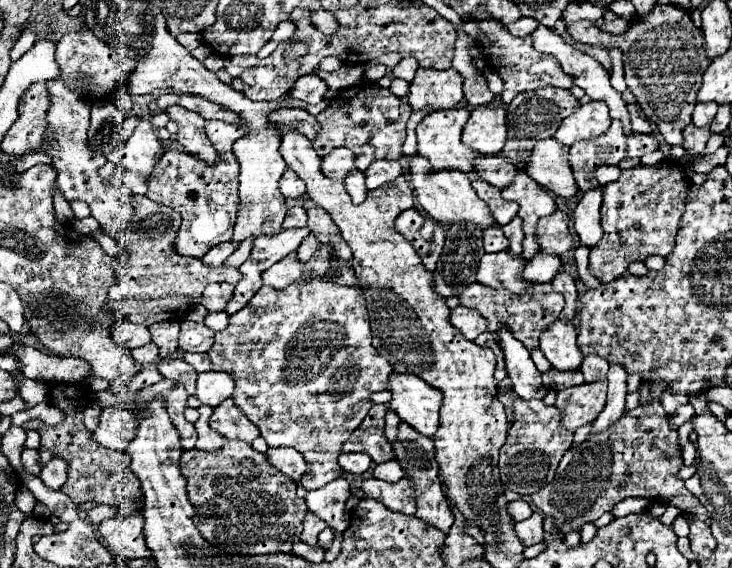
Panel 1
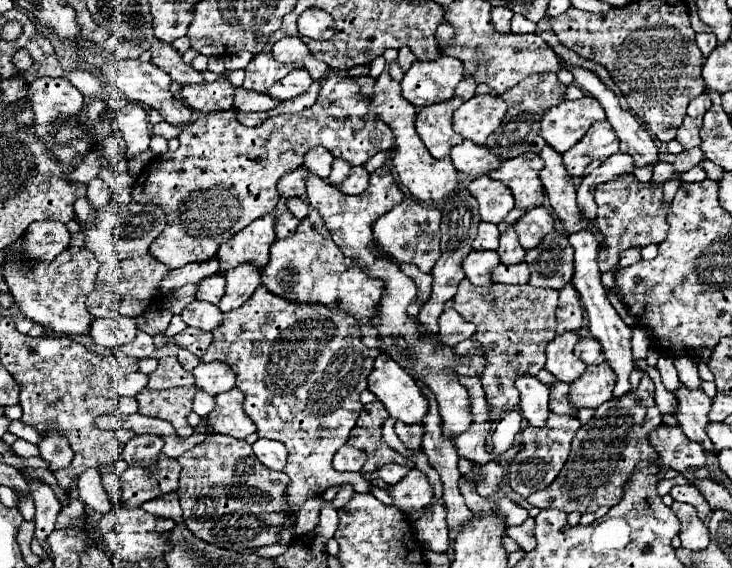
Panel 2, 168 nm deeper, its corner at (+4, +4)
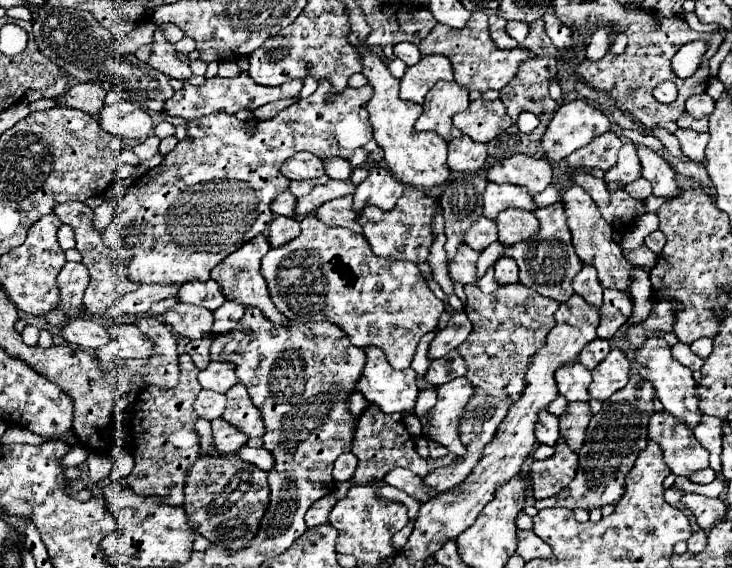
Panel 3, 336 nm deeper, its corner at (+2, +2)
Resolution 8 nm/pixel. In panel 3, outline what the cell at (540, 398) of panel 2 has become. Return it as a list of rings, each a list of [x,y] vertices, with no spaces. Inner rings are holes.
[[[541,412],[535,434],[537,434],[539,444],[555,446],[557,440],[559,440],[559,420],[553,414],[549,414],[549,412]]]

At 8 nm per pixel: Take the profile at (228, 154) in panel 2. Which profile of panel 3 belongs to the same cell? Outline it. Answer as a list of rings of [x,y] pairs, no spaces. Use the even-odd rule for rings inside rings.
[[[321,80],[317,92],[309,98],[291,104],[283,112],[279,112],[271,120],[237,120],[235,116],[213,112],[211,116],[191,120],[187,124],[187,138],[181,140],[173,152],[169,152],[159,166],[149,170],[147,174],[139,176],[131,188],[127,190],[125,198],[119,202],[117,210],[113,212],[113,222],[107,226],[103,240],[111,248],[111,256],[117,256],[119,262],[127,268],[127,278],[137,284],[185,284],[189,280],[209,280],[211,268],[245,244],[255,236],[263,234],[271,220],[273,212],[269,204],[275,200],[279,192],[289,188],[289,180],[281,174],[281,164],[295,152],[311,152],[319,158],[327,156],[341,156],[351,162],[353,168],[377,164],[383,160],[383,150],[377,146],[373,138],[373,128],[367,118],[365,102],[371,98],[371,88],[347,88],[343,94],[333,96],[327,102],[329,82]],[[119,224],[133,226],[137,232],[125,236],[119,234]]]

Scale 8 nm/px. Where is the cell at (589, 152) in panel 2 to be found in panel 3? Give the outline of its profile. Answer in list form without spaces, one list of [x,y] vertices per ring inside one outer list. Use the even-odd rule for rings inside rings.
[[[607,132],[603,136],[597,136],[595,140],[591,140],[591,144],[587,144],[585,148],[579,148],[571,156],[567,156],[567,164],[573,170],[601,168],[603,172],[607,172],[607,168],[615,166],[621,146],[623,146],[623,142],[619,140],[619,136],[615,136],[613,132]]]

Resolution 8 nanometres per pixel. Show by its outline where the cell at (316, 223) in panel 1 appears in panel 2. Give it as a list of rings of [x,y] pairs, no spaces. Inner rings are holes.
[[[289,198],[287,200],[287,208],[293,216],[297,216],[299,220],[305,220],[309,216],[309,204],[303,202],[301,198]]]

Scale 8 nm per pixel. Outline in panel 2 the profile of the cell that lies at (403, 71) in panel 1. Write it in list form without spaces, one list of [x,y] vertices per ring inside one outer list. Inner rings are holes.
[[[399,48],[399,56],[397,56],[397,62],[399,62],[399,68],[403,70],[403,72],[407,72],[409,70],[409,66],[413,64],[413,60],[415,60],[415,54],[409,50],[409,48]]]

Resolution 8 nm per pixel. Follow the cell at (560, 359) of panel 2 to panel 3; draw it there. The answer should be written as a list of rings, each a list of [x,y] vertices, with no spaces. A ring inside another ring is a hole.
[[[575,362],[573,366],[563,366],[555,372],[555,380],[559,386],[561,396],[565,396],[567,402],[589,402],[591,396],[587,392],[591,384],[591,372]]]

